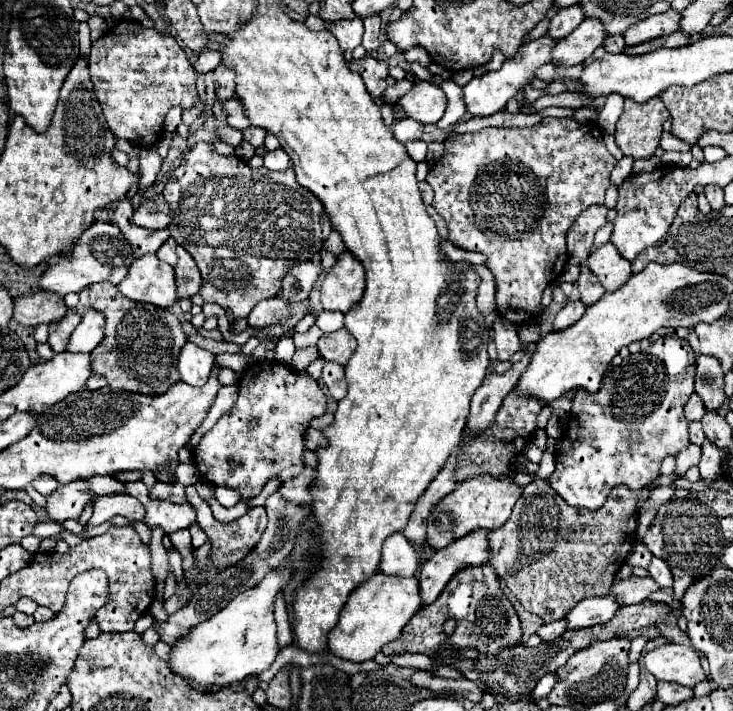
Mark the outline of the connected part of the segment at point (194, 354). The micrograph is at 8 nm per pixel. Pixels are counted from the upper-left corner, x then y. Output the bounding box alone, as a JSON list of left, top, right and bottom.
[179,341,215,387]

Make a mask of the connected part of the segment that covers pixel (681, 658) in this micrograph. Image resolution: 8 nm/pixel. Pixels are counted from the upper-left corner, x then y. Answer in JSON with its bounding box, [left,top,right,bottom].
[645,643,705,687]

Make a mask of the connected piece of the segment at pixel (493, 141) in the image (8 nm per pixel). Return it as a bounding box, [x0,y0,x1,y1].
[427,117,617,325]

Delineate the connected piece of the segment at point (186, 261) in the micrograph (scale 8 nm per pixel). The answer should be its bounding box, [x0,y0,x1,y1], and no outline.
[175,245,201,297]

